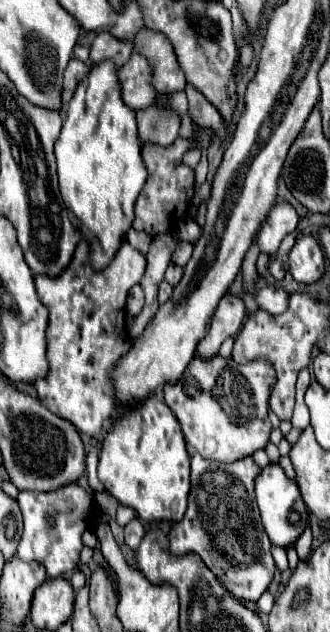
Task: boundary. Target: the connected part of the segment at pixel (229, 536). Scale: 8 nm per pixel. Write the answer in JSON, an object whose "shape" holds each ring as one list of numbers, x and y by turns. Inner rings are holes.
{"shape":[[194,452,188,510,180,522,172,524,168,534,174,554,196,552,234,598,252,602,266,592,276,570,270,554,272,544,262,528,254,500,254,478,258,470,260,466,256,466,250,456,224,464,204,460]]}

